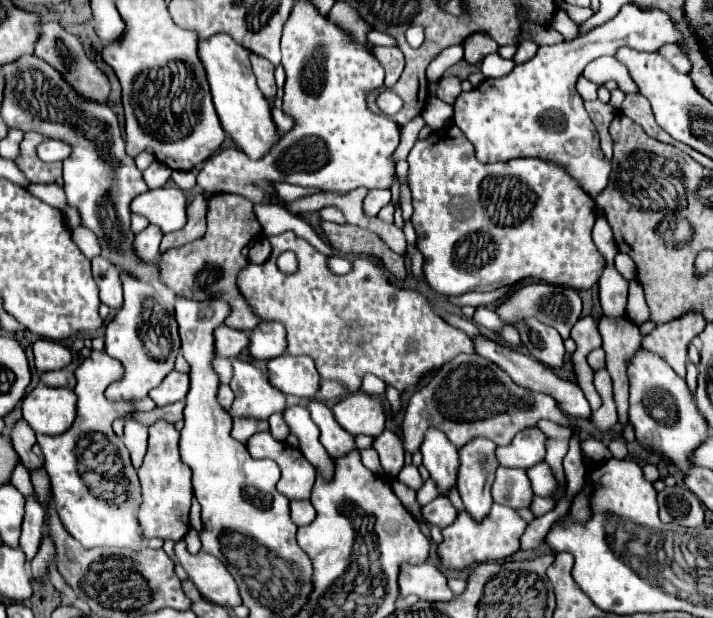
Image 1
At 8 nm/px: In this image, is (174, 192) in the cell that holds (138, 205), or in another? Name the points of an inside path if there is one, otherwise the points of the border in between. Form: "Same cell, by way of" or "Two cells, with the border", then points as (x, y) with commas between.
Same cell, by way of (156, 195)

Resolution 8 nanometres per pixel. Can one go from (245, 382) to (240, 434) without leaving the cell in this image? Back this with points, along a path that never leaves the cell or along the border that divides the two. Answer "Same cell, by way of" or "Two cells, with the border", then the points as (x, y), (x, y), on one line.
Two cells, with the border (233, 420), (248, 418), (268, 422)

